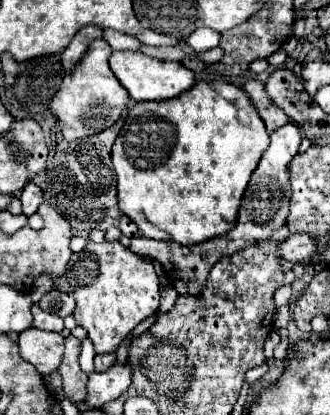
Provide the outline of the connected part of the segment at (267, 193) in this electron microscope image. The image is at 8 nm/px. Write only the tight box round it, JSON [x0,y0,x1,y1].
[130,122,302,296]

